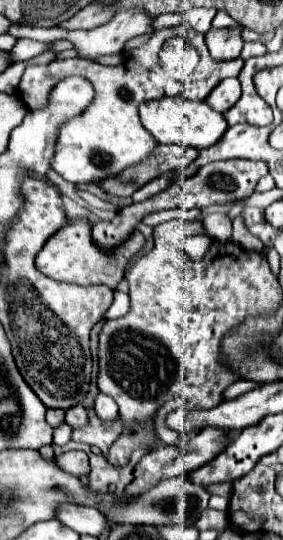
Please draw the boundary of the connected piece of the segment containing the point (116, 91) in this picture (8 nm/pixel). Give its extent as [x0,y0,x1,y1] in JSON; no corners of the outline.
[17,58,165,185]

